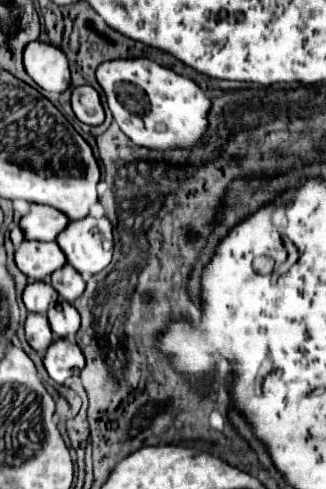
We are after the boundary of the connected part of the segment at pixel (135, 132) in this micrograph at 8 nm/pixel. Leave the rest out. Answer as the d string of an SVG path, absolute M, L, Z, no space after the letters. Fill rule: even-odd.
M146 59L104 61L96 69L96 79L106 93L108 107L120 129L136 143L152 149L188 147L204 135L208 121L208 95L190 79Z

